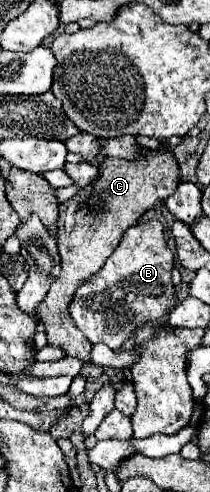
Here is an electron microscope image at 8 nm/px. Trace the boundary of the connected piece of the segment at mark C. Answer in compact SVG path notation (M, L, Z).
M167 149L145 151L145 157L139 157L135 161L107 157L107 163L99 167L99 173L99 179L95 179L89 187L79 189L73 199L61 203L57 235L61 275L51 283L51 289L45 301L39 305L37 315L37 319L47 327L49 345L59 345L67 355L85 361L85 367L81 371L83 377L101 377L103 369L89 363L91 343L69 319L71 315L67 311L67 303L71 303L75 287L79 287L83 279L89 279L103 267L107 257L119 245L125 229L135 225L139 217L149 211L159 199L167 199L179 185L179 167L175 157Z

